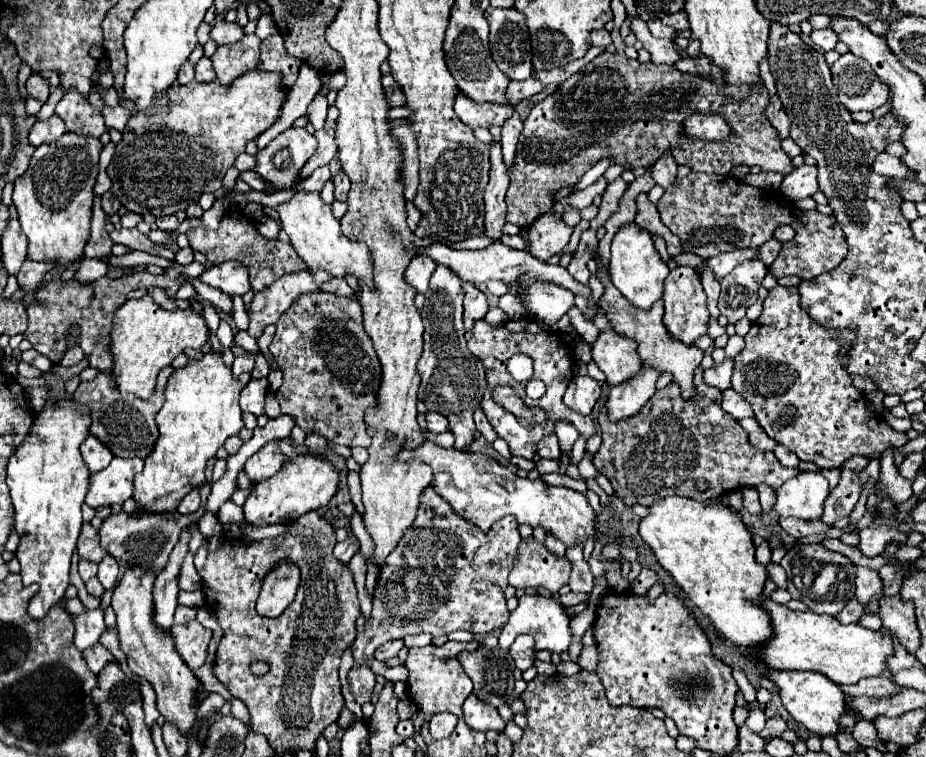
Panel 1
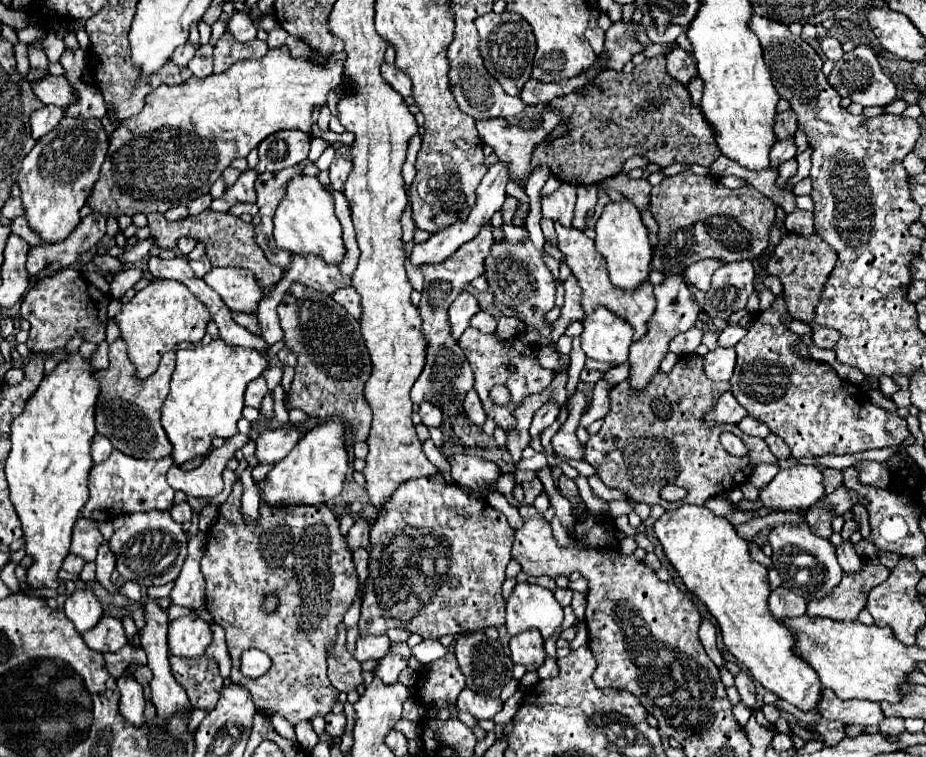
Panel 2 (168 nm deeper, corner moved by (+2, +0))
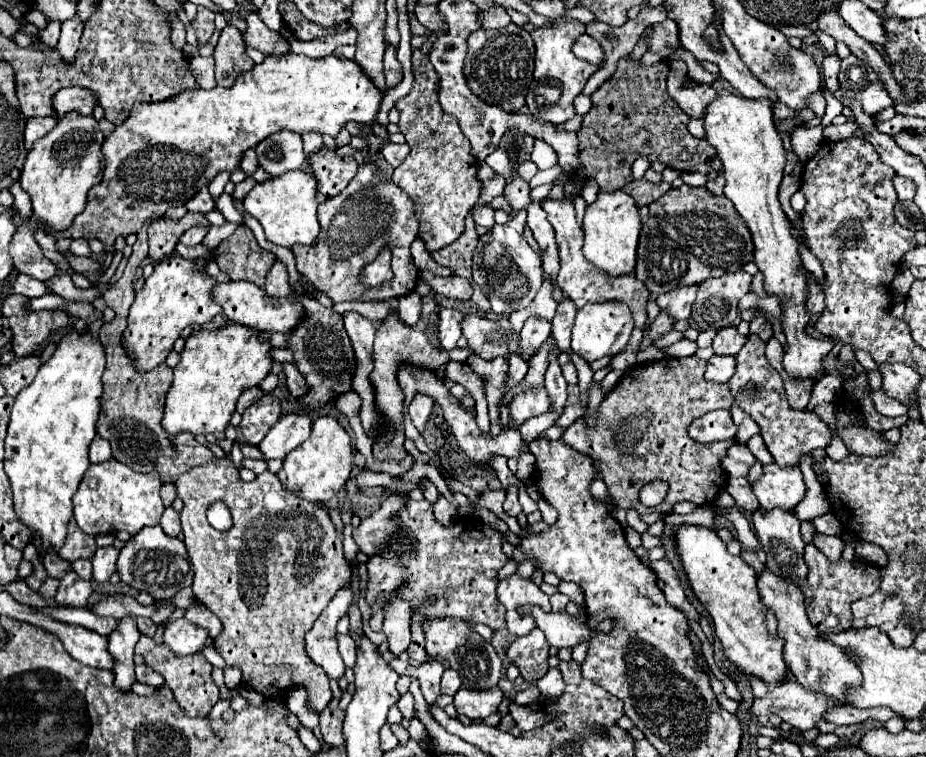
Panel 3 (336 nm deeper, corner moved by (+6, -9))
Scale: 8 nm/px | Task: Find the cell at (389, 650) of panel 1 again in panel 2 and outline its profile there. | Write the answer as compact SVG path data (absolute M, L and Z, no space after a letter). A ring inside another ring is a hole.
M365 635L365 637L357 637L355 641L355 653L353 657L359 663L365 663L367 659L381 659L385 655L385 651L389 651L389 639L385 635Z

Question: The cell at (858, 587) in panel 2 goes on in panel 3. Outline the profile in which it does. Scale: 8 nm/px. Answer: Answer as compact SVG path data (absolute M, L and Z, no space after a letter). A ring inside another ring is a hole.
M811 542L807 544L805 548L805 562L809 566L809 574L807 574L807 582L801 584L801 592L805 596L805 604L807 604L807 616L809 616L809 622L819 630L819 632L843 632L843 630L849 630L851 628L851 620L853 620L853 614L851 614L851 604L863 596L871 596L877 588L879 588L879 582L881 576L879 576L879 566L871 564L871 562L865 562L863 564L863 570L859 572L855 564L833 564L831 560L825 558L825 554ZM827 616L837 616L839 624L835 628L827 628L825 626L825 618Z

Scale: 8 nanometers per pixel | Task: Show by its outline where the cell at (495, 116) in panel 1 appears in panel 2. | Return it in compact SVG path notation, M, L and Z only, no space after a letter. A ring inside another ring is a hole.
M549 109L545 111L545 117L543 117L543 125L539 129L519 129L511 123L507 123L505 119L489 119L489 123L477 123L477 131L483 139L485 145L493 147L495 149L495 155L499 157L499 161L507 163L507 173L509 173L509 179L519 187L519 189L525 189L525 183L527 183L527 177L529 177L529 163L531 163L531 153L533 149L543 143L543 139L549 135L549 131L561 121L561 113L555 111L555 109Z

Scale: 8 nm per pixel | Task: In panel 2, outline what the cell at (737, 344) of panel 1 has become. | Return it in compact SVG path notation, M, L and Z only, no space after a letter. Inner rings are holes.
M727 325L721 331L717 343L719 343L719 347L735 347L743 339L745 333L747 333L747 329L743 329L741 325Z

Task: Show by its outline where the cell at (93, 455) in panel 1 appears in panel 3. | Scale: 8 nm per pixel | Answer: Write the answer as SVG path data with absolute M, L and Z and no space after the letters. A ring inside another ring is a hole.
M95 436L93 442L91 442L91 446L89 446L89 460L91 460L91 464L95 464L95 462L105 462L105 460L109 460L109 458L111 458L109 442L103 440L103 438L99 438L99 436Z

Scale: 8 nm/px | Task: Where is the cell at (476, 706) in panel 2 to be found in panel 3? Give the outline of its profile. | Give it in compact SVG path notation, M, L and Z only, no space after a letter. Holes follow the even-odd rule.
M459 688L453 704L455 704L457 714L467 716L471 720L483 720L495 714L501 702L503 702L503 692L499 688L489 688L483 692Z

